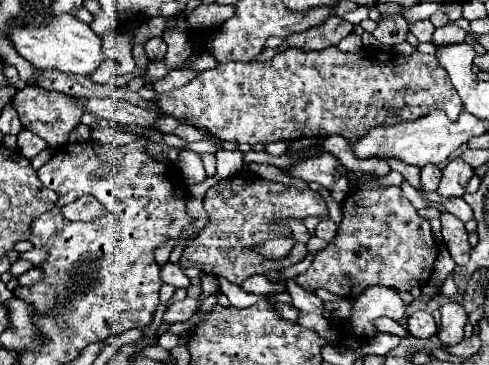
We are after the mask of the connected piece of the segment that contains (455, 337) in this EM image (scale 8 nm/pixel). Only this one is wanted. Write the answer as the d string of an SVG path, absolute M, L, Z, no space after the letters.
M449 300L445 302L441 308L441 328L437 332L437 336L441 338L443 344L457 344L461 342L461 336L463 336L463 326L467 322L467 312L465 308L455 302L455 300Z

